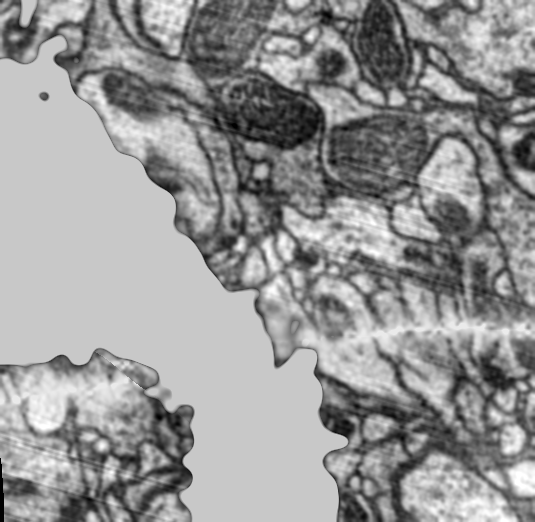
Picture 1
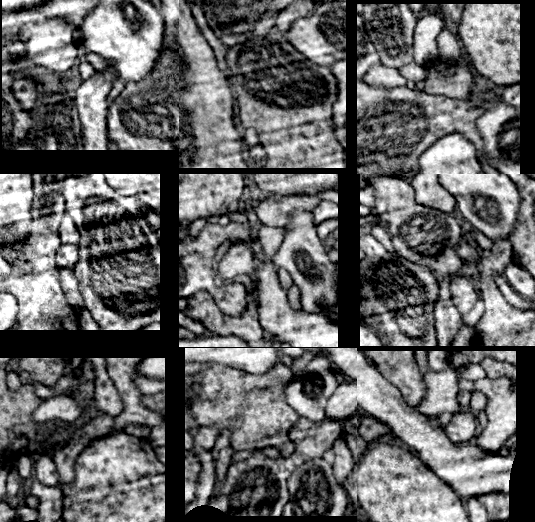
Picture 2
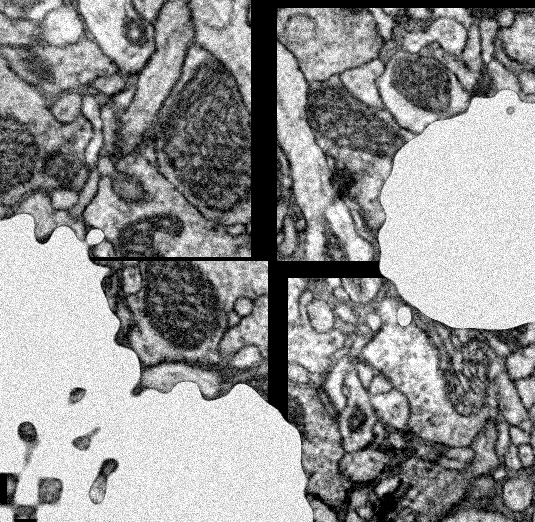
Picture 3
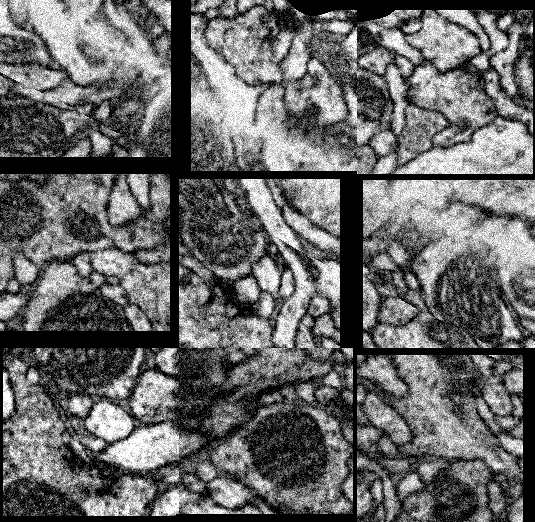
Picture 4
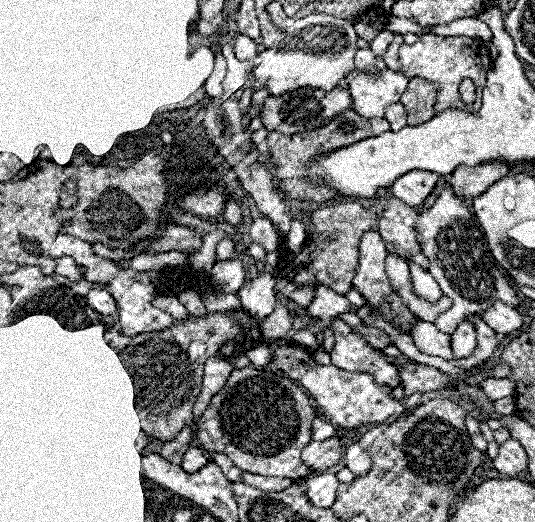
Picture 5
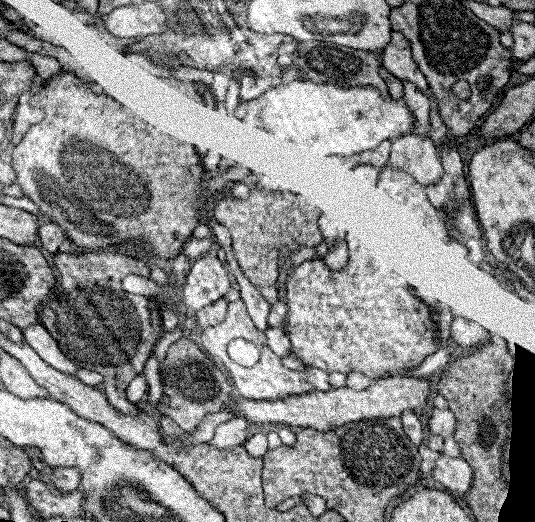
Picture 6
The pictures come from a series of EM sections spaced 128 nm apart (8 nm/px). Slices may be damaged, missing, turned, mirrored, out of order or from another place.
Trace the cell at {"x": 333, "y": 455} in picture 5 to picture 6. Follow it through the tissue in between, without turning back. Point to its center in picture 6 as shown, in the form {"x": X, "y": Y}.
{"x": 231, "y": 435}

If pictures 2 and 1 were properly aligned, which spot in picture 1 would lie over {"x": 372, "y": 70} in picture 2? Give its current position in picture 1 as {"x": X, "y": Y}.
{"x": 366, "y": 90}

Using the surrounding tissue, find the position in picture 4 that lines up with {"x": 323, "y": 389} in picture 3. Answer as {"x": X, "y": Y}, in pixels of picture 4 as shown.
{"x": 330, "y": 409}

